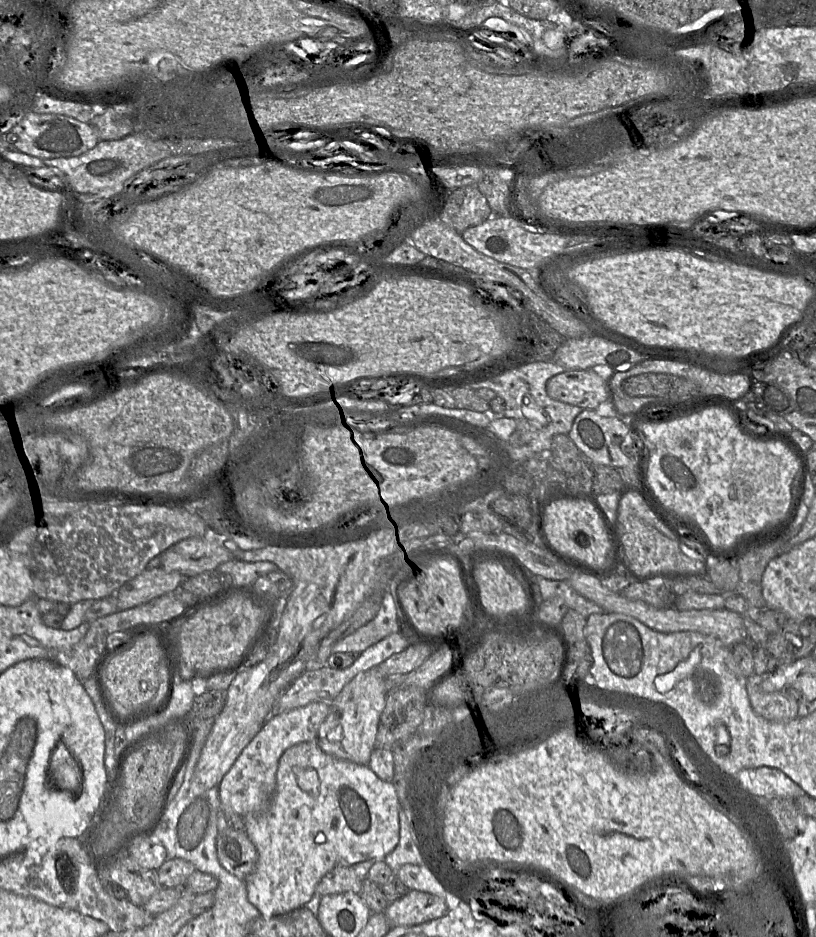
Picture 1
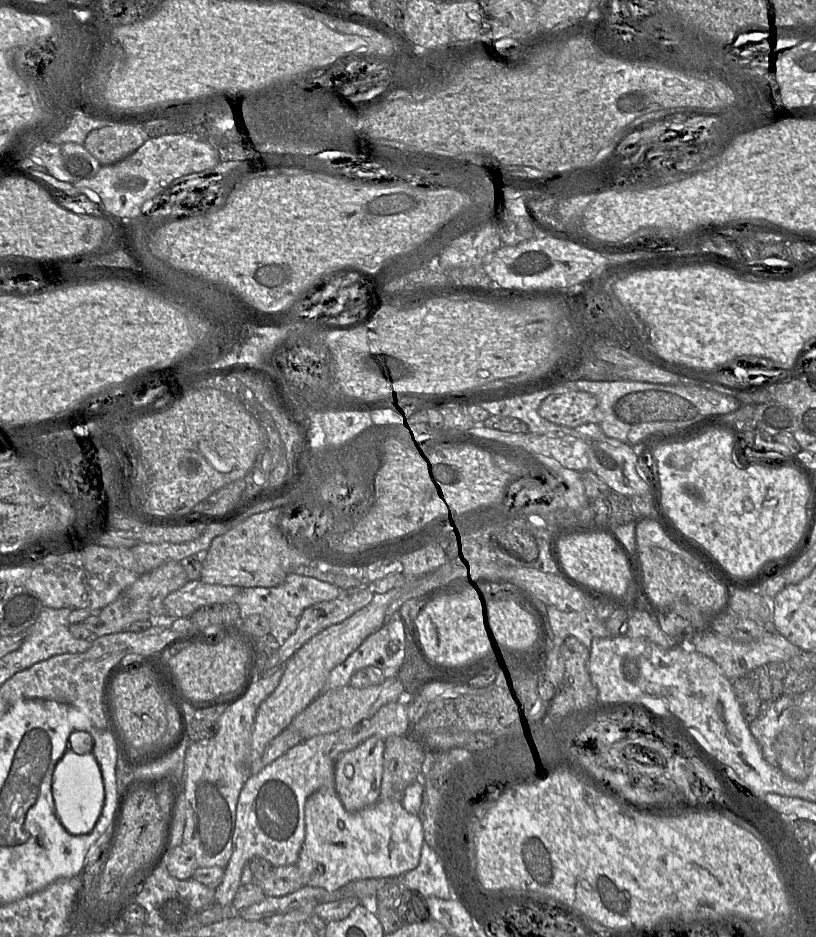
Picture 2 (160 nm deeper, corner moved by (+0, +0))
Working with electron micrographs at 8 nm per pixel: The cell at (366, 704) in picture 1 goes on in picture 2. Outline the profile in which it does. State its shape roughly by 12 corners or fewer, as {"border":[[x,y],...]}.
{"border":[[370,737],[335,763],[349,812],[381,796],[384,740]]}

